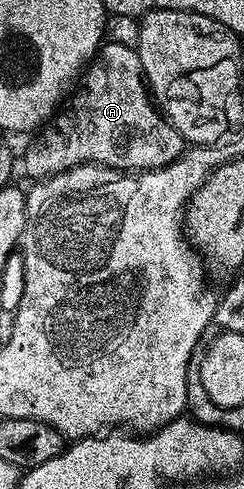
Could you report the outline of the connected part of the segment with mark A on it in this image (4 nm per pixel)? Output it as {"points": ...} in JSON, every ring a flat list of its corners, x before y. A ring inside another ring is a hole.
{"points":[[110,40,104,41,95,51,94,58,83,71,66,105,32,138,35,139,28,144,23,158,21,154,21,170,24,170,31,180,52,178,55,174,74,166,88,164,112,166,114,170,124,172,159,170,162,166,177,161,185,149,183,138,163,117,149,93,138,49,134,45,126,46,123,42,110,42]]}

